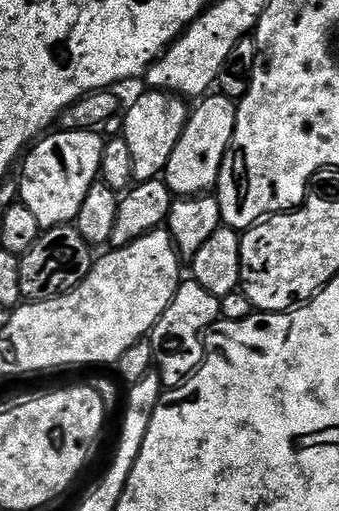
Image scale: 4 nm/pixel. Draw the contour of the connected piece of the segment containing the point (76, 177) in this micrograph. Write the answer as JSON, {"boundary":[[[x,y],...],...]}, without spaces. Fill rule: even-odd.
{"boundary":[[[55,130],[44,135],[22,157],[23,173],[17,176],[19,200],[25,206],[29,206],[29,211],[36,216],[37,222],[41,222],[44,230],[74,225],[75,219],[79,217],[85,194],[89,194],[91,187],[100,179],[105,140],[99,135],[95,130]]]}

